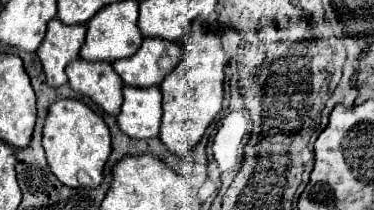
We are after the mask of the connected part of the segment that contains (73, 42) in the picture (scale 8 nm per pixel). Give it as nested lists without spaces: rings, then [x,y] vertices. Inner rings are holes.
[[[58,18],[48,24],[46,36],[38,48],[38,56],[50,86],[66,84],[64,66],[76,60],[80,54],[80,46],[86,38],[86,26],[64,26]]]

